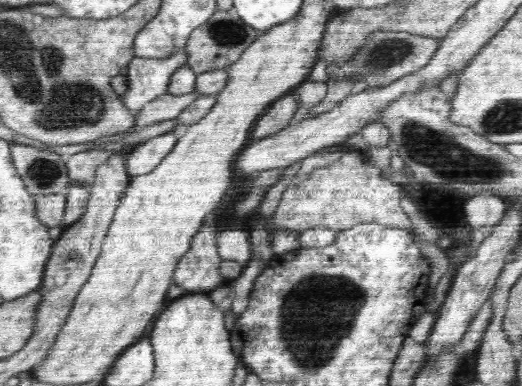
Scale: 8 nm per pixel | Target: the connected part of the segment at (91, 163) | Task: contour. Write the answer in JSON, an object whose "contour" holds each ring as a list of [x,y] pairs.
{"contour":[[[88,149],[73,155],[66,156],[66,166],[71,182],[90,186],[95,179],[98,166],[111,157],[108,149]]]}

